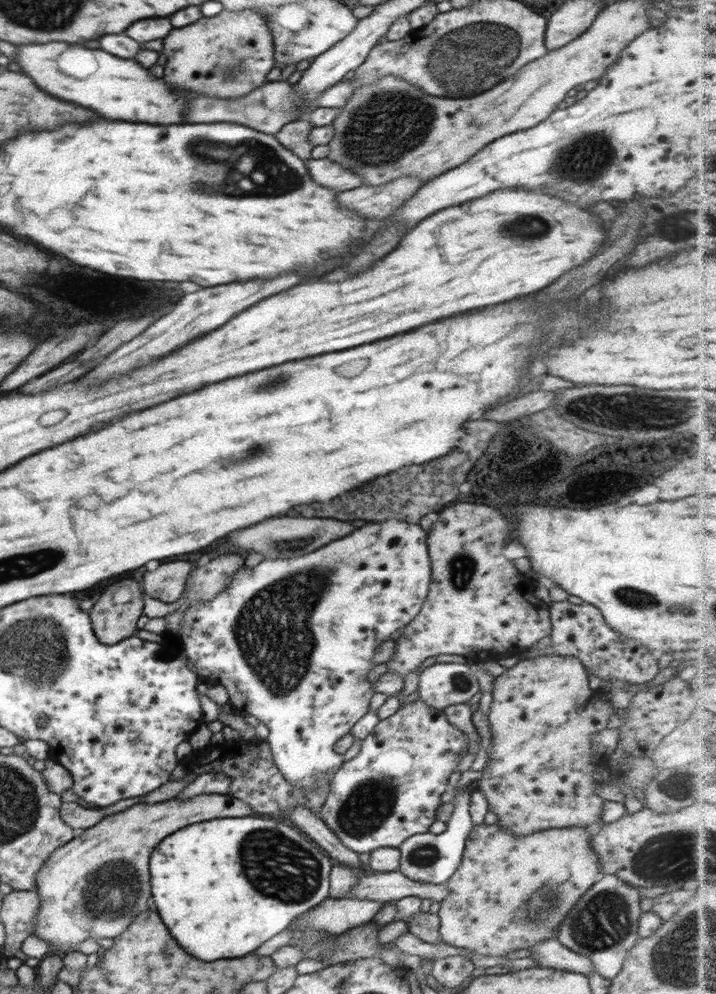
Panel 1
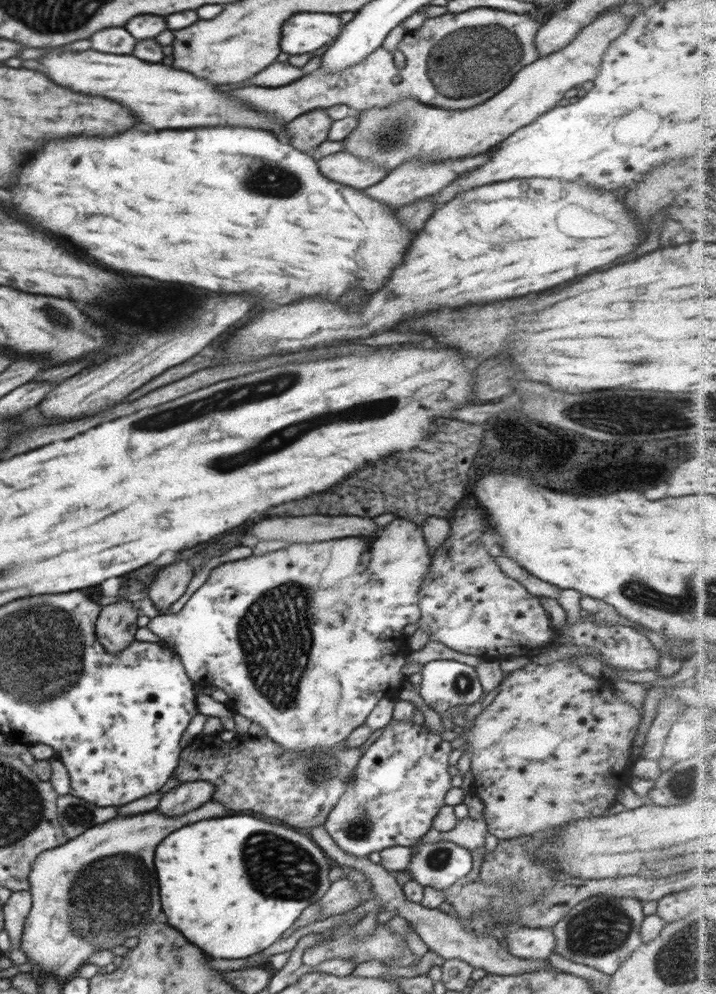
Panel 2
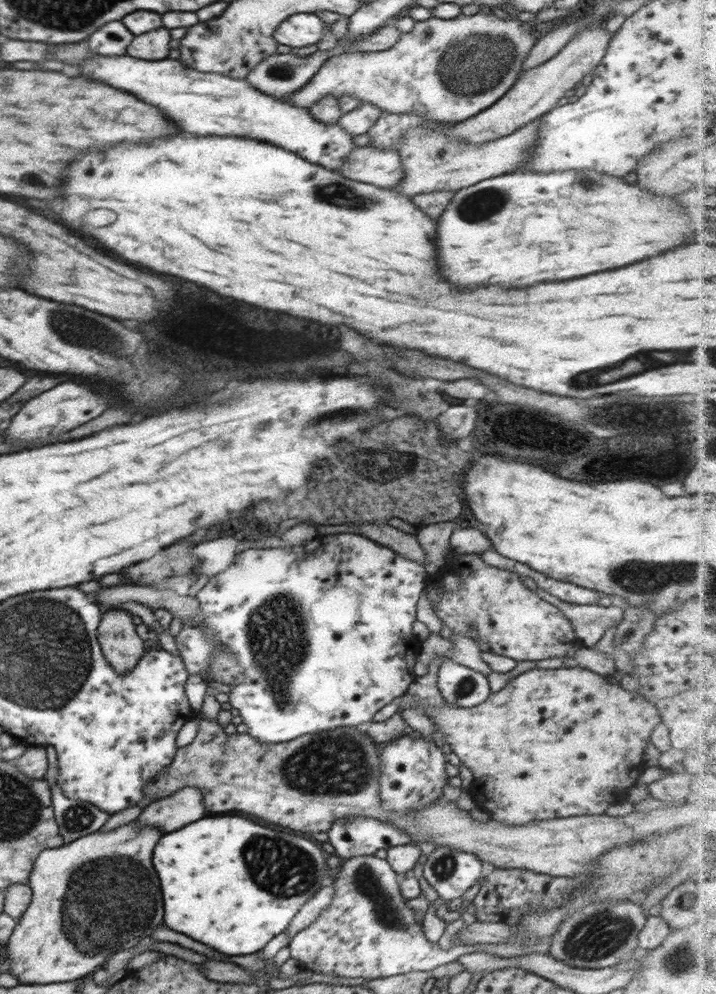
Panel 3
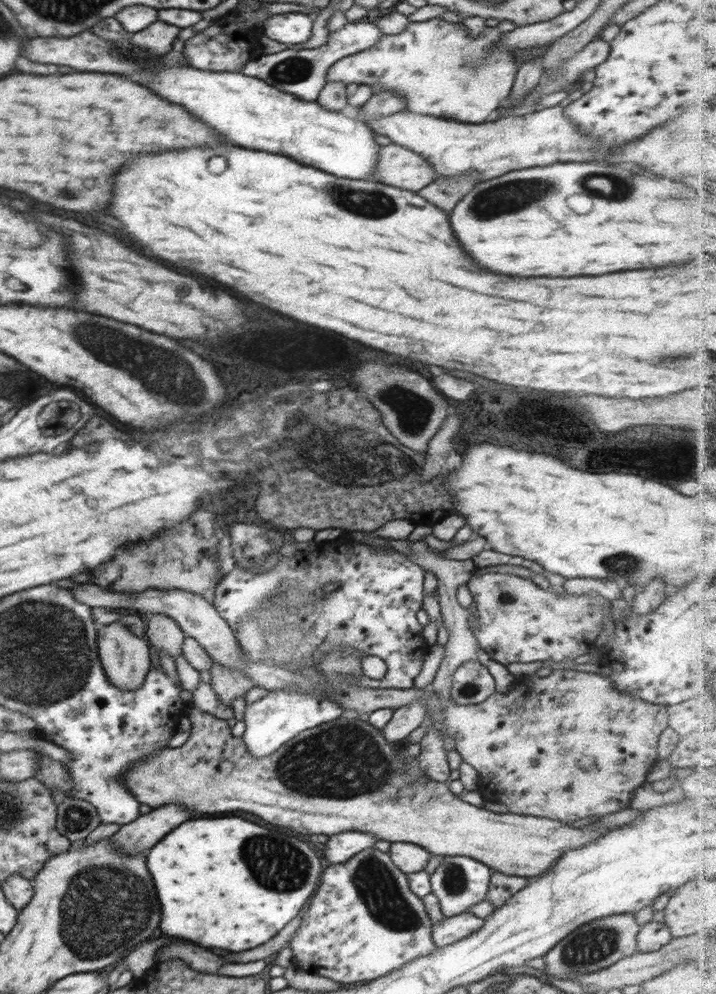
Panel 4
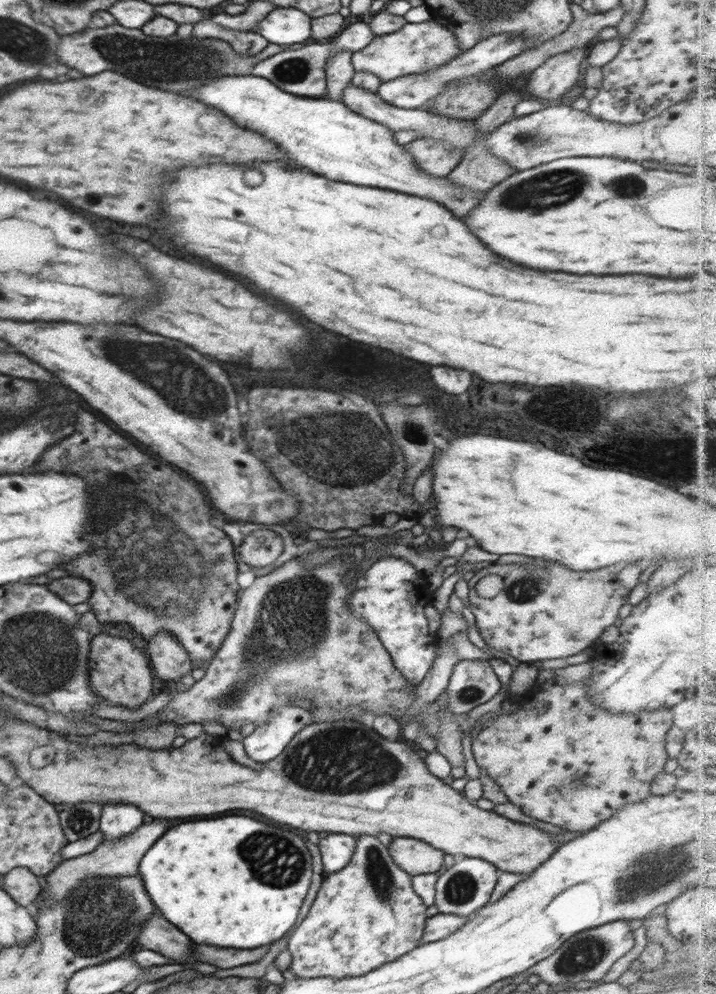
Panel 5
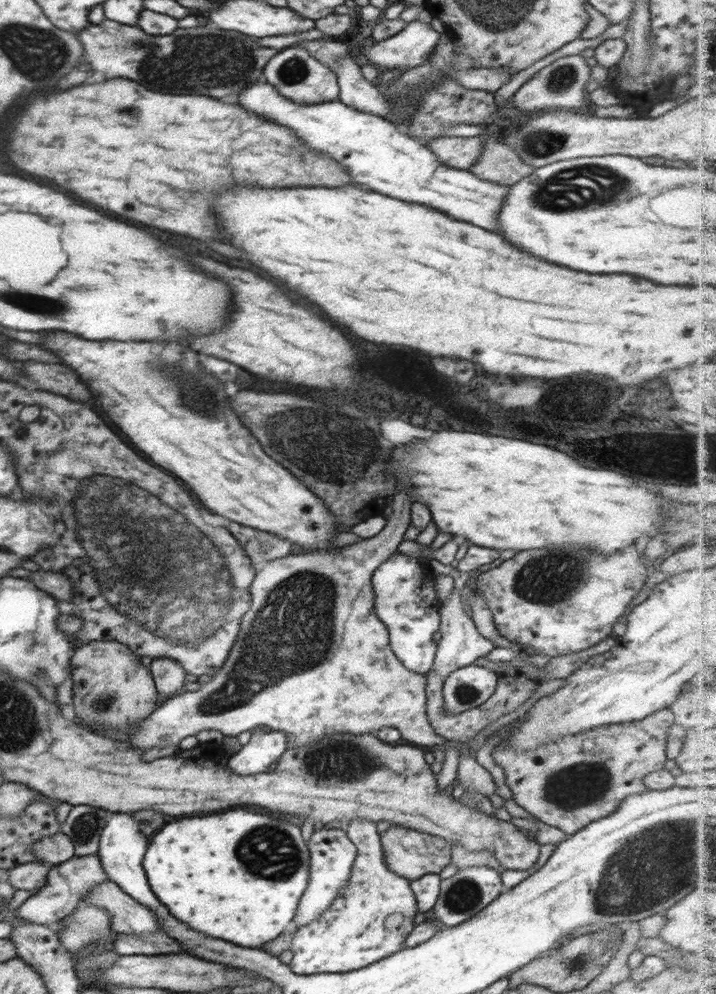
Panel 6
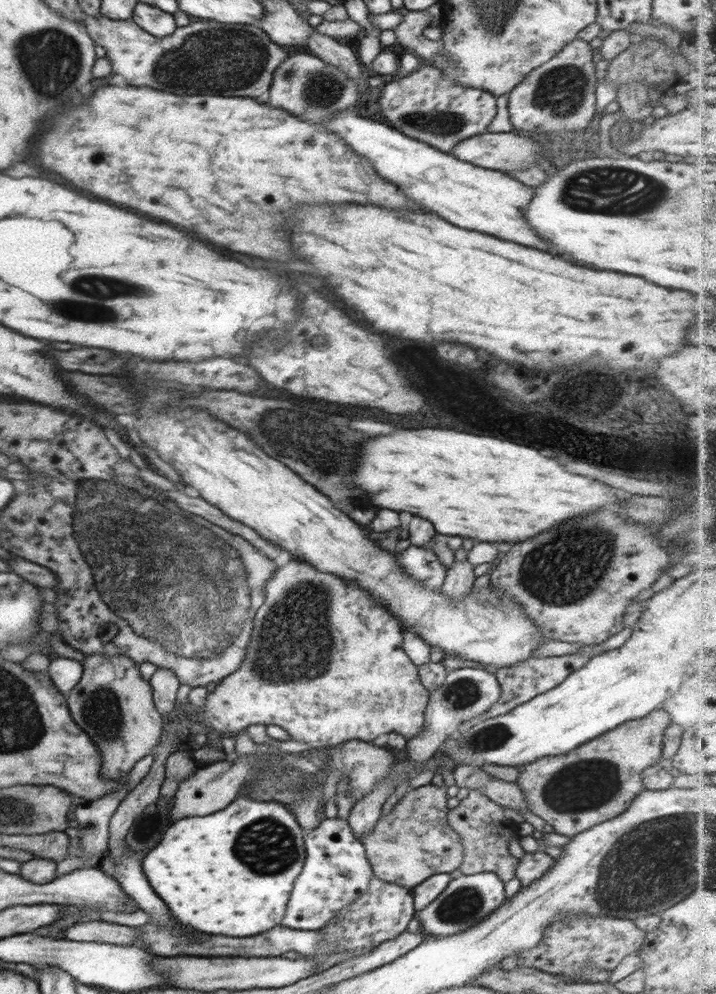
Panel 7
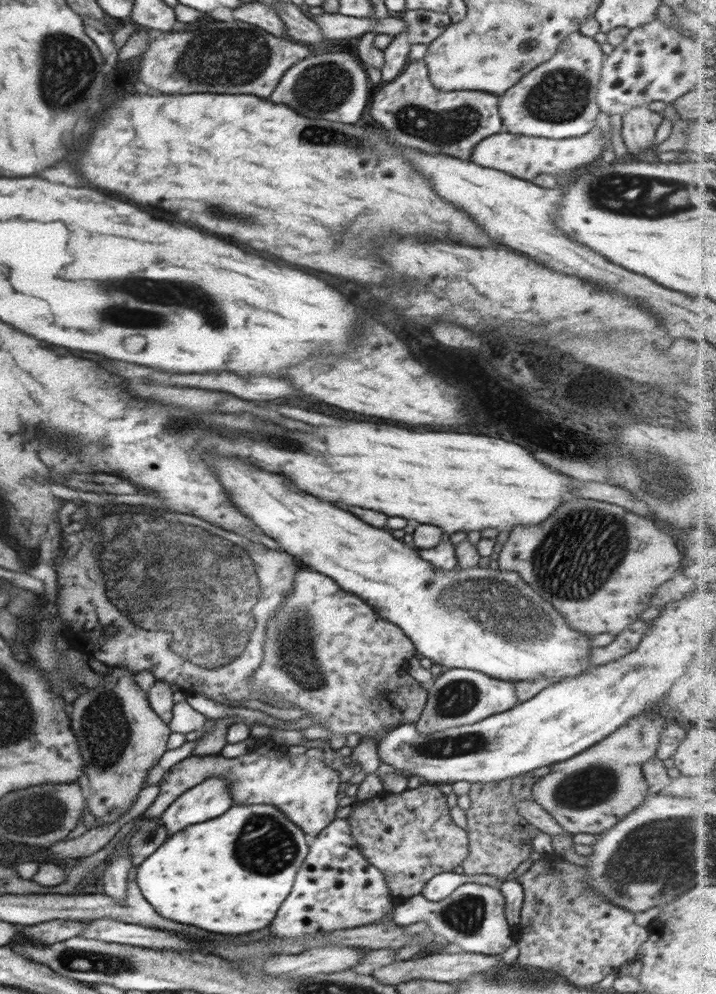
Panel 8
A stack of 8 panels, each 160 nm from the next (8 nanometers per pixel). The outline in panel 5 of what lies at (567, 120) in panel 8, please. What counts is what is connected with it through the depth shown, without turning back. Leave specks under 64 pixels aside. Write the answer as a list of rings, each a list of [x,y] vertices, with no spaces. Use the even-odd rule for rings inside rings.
[[[574,47],[548,57],[532,71],[527,84],[528,94],[536,100],[558,100],[559,103],[578,80],[580,63],[586,55],[584,49]]]

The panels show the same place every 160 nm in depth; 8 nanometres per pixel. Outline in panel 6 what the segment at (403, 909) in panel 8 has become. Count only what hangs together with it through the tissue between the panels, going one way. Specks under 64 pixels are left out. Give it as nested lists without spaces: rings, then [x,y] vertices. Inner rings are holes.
[[[488,866],[458,869],[452,877],[441,879],[441,891],[435,907],[430,911],[430,916],[443,927],[461,924],[477,915],[502,892],[501,874],[496,869],[488,868]]]

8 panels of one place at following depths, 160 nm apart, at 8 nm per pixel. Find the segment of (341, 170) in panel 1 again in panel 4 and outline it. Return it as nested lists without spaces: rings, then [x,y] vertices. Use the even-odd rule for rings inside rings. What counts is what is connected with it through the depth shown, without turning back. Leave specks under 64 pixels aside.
[[[394,143],[380,147],[375,166],[376,182],[408,191],[417,192],[438,178],[424,156]]]

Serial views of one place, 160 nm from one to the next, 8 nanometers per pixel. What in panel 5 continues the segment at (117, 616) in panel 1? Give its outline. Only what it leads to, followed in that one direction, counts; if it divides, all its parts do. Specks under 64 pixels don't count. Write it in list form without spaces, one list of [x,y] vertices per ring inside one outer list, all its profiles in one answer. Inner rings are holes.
[[[101,632],[90,641],[89,685],[107,704],[125,706],[137,710],[150,700],[154,678],[148,667],[148,656],[142,654],[129,639],[119,638]]]

